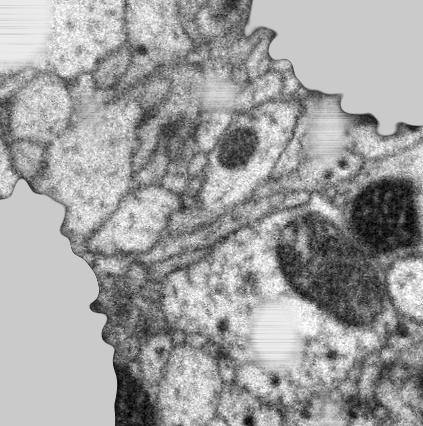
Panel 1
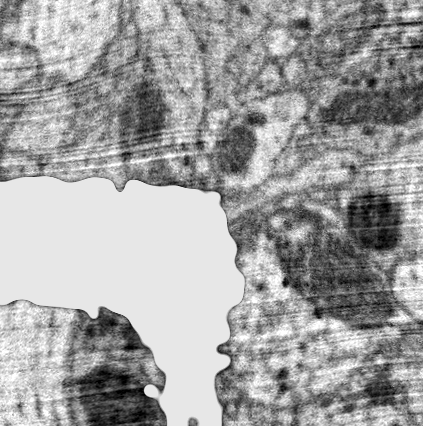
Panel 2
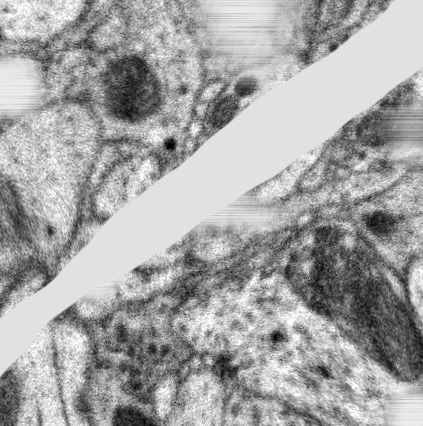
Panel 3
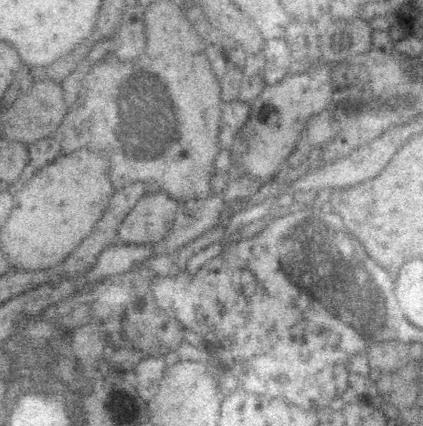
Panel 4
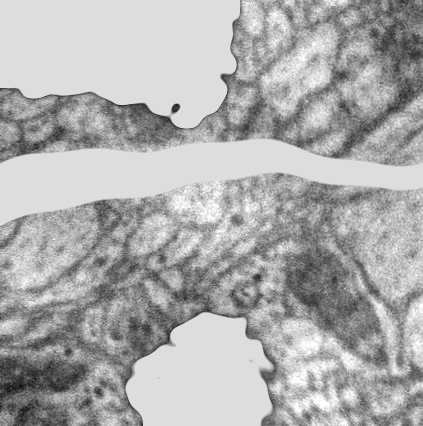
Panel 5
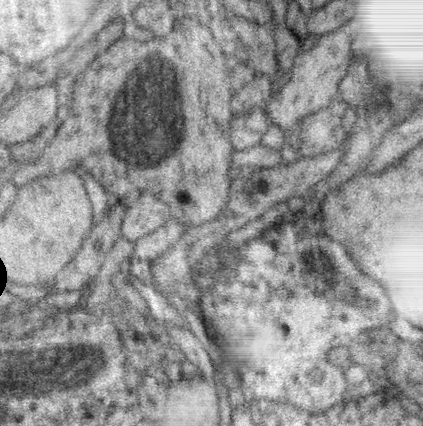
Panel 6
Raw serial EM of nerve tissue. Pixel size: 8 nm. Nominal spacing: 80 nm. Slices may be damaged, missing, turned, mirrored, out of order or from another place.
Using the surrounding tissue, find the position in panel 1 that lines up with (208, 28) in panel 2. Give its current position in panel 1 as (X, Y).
(212, 37)

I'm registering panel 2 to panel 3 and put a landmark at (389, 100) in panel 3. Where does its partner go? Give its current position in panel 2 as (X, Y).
(361, 78)

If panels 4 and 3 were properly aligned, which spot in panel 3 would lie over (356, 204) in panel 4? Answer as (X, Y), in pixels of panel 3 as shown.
(368, 214)

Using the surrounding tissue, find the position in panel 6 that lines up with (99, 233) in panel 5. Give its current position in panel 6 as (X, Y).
(93, 213)

